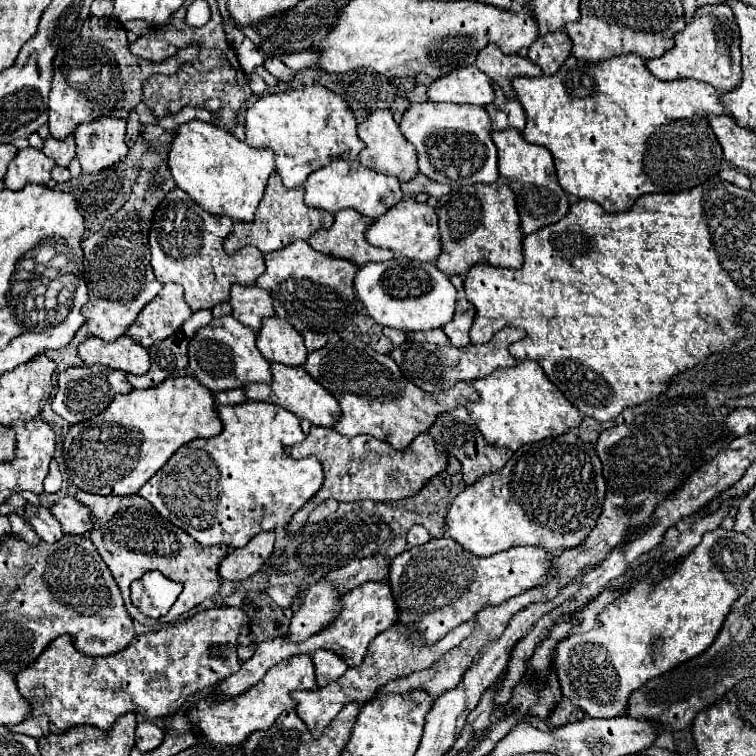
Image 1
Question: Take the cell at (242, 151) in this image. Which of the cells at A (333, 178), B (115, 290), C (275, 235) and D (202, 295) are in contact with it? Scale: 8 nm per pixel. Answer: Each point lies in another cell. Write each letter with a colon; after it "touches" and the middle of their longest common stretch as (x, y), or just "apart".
A: apart
B: touches (167, 162)
C: touches (258, 203)
D: touches (201, 206)

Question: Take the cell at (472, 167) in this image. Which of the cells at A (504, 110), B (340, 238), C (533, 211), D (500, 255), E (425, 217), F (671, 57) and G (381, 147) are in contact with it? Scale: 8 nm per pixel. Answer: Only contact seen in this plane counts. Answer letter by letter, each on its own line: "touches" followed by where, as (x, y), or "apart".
A: touches (489, 117)
B: apart
C: touches (496, 152)
D: touches (476, 183)
E: apart
F: apart
G: touches (410, 142)

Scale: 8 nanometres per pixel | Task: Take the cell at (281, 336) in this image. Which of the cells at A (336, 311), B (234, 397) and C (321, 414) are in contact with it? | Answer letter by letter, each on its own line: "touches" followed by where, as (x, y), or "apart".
A: touches (288, 322)
B: apart
C: touches (285, 364)

